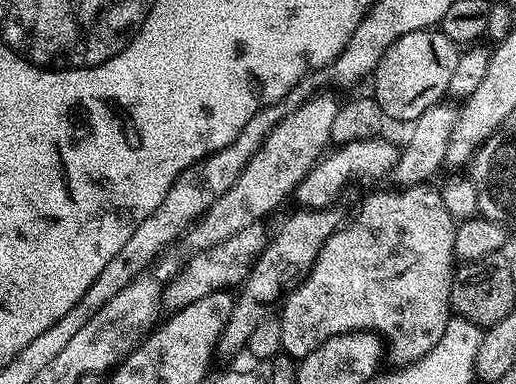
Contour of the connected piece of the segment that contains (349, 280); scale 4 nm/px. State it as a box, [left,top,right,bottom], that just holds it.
[277,184,457,368]

